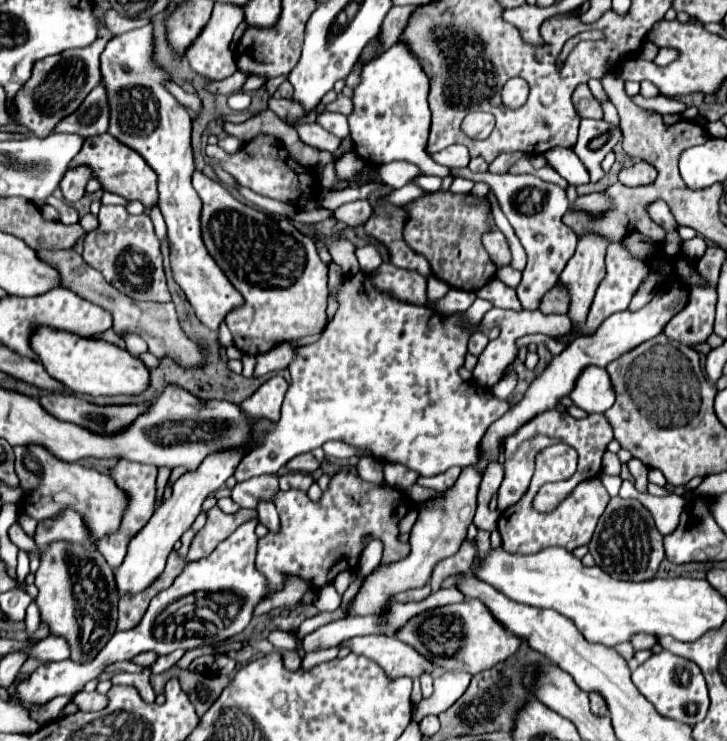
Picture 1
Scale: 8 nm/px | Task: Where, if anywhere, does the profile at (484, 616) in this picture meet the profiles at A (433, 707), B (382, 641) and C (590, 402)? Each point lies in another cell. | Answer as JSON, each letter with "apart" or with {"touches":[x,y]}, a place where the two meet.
{"A":{"touches":[458,671]},"B":{"touches":[417,652]},"C":"apart"}

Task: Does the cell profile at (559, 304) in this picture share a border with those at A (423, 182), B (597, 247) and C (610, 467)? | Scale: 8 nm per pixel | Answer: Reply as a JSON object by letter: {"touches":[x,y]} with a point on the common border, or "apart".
{"A":"apart","B":{"touches":[566,293]},"C":"apart"}

